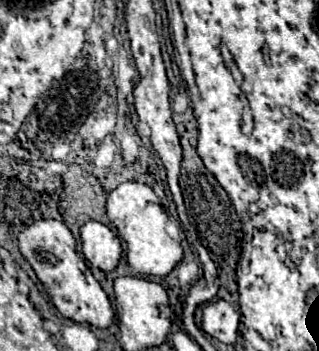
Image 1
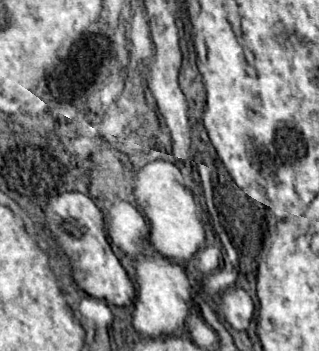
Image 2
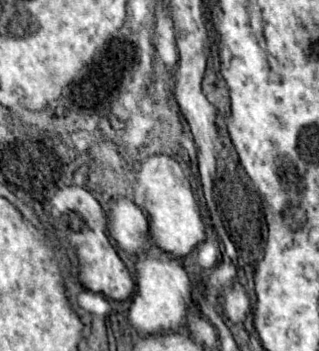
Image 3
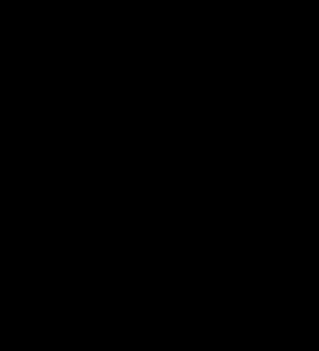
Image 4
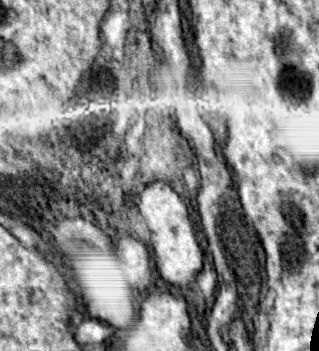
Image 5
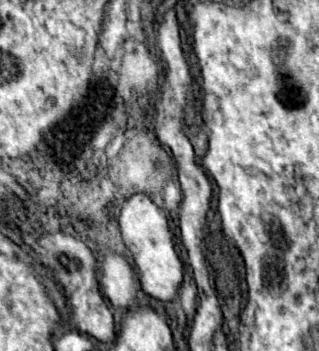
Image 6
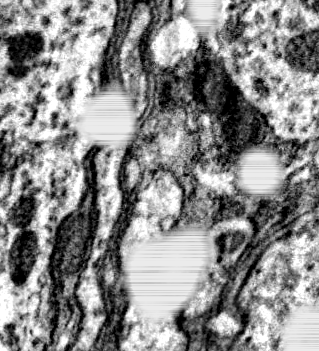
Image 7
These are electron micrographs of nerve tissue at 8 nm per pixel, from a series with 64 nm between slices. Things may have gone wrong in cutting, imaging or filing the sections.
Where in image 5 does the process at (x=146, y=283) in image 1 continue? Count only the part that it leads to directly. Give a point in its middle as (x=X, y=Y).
(x=161, y=337)

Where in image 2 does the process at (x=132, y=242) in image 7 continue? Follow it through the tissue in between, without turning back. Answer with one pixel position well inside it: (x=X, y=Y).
(x=176, y=233)

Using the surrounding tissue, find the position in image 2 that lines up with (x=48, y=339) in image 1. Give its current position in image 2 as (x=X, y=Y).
(x=63, y=311)

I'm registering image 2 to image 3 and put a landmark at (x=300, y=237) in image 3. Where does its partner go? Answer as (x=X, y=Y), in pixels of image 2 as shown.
(x=302, y=243)

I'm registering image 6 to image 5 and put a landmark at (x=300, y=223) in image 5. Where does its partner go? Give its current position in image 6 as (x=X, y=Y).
(x=280, y=234)

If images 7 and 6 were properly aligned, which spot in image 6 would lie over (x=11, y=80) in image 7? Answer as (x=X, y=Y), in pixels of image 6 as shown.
(x=298, y=113)

